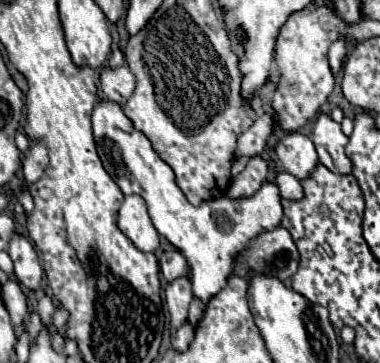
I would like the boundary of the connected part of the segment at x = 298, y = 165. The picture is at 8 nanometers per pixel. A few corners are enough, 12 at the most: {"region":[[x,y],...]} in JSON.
{"region":[[285,134],[275,152],[299,180],[319,162],[311,138]]}

